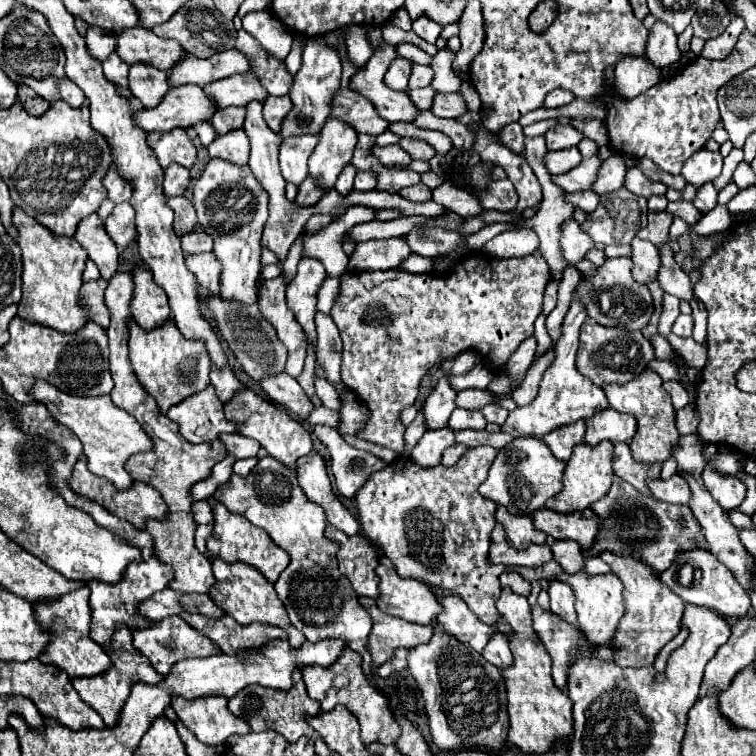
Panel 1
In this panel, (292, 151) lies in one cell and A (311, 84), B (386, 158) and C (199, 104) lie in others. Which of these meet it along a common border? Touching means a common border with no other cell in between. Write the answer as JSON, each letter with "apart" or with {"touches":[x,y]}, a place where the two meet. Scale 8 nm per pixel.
{"A":{"touches":[299,135]},"B":"apart","C":"apart"}

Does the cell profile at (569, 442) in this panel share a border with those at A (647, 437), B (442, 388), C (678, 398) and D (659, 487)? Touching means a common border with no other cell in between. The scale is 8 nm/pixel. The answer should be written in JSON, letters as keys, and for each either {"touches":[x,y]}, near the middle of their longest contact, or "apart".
{"A":"apart","B":"apart","C":"apart","D":"apart"}

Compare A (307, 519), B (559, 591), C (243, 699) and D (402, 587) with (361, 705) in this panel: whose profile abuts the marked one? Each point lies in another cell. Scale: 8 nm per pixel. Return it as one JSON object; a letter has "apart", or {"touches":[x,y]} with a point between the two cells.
{"A":{"touches":[360,657]},"B":"apart","C":{"touches":[307,691]},"D":"apart"}

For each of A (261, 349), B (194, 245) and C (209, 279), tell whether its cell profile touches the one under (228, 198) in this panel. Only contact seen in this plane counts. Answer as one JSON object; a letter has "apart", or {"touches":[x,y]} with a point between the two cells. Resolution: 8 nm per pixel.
{"A":{"touches":[235,302]},"B":{"touches":[210,235]},"C":{"touches":[219,271]}}

